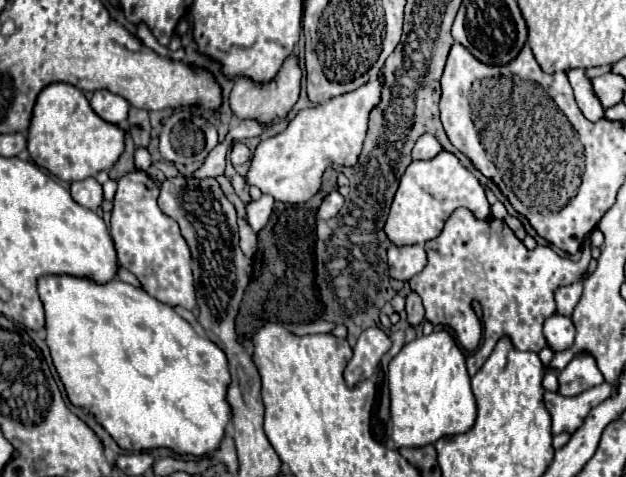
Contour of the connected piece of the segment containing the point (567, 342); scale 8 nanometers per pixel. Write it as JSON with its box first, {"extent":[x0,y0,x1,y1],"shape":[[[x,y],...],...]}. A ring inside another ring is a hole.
{"extent":[543,314,575,352],"shape":[[[553,314],[545,320],[543,324],[543,334],[547,338],[547,346],[553,352],[559,350],[567,350],[573,346],[575,340],[575,326],[571,322],[569,316],[561,316],[561,314]]]}

